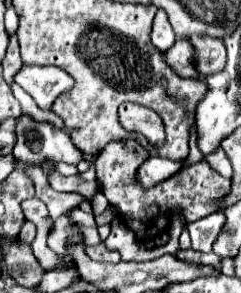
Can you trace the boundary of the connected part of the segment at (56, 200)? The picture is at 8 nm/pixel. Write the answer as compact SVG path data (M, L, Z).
M33 166L33 168L25 168L25 174L29 178L33 178L33 184L35 184L35 190L37 190L37 198L45 202L45 206L49 208L49 216L53 220L57 220L59 216L63 216L69 208L73 206L79 206L81 202L85 202L87 198L81 196L81 194L73 194L73 192L55 192L49 182L47 182L47 174L41 172L41 168Z

